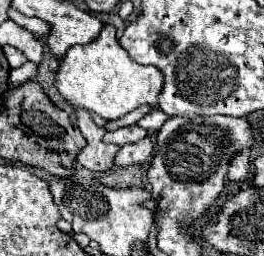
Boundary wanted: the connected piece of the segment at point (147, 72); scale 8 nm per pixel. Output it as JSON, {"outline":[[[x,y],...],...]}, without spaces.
{"outline":[[[105,24],[103,32],[91,44],[69,48],[57,70],[55,86],[75,108],[87,108],[91,112],[97,112],[103,120],[113,122],[143,104],[155,110],[157,96],[163,90],[163,74],[155,66],[133,62],[119,46],[115,28]]]}

